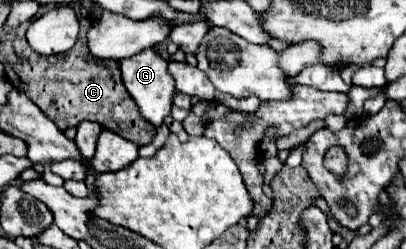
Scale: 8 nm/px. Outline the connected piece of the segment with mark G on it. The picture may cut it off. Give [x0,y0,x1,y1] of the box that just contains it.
[119,49,175,127]

